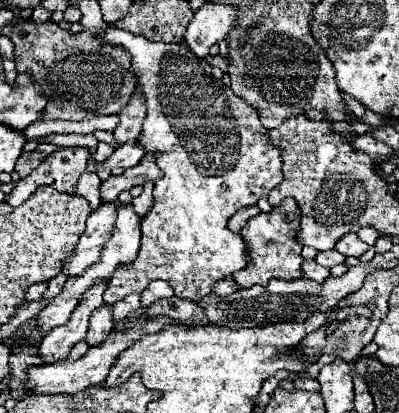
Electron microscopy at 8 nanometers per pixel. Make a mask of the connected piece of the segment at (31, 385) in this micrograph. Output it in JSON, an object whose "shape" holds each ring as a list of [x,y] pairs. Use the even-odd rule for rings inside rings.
{"shape":[[[143,315],[141,317],[135,317],[127,323],[127,327],[123,331],[115,331],[111,333],[101,345],[97,347],[91,347],[81,359],[77,361],[71,361],[67,359],[65,363],[51,363],[51,365],[39,365],[39,367],[27,367],[27,381],[25,381],[25,389],[27,393],[43,393],[43,395],[55,395],[55,393],[65,393],[65,395],[75,395],[75,393],[81,393],[89,387],[95,387],[95,385],[101,385],[105,381],[105,375],[109,371],[109,363],[113,359],[117,359],[117,355],[133,345],[137,339],[141,339],[145,334],[157,333],[165,327],[165,323],[171,323],[171,319],[165,319],[165,317],[157,317],[157,319],[145,319]]]}

